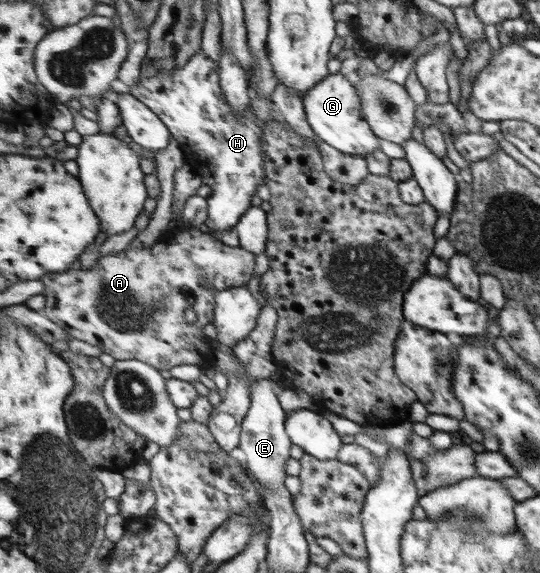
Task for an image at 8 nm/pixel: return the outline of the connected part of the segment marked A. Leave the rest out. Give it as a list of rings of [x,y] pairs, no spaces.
[[[191,227],[188,231],[183,231],[183,233],[179,232],[167,235],[153,247],[135,249],[128,246],[112,257],[107,256],[105,259],[99,259],[96,265],[90,267],[88,270],[70,269],[68,272],[50,273],[42,277],[41,281],[46,287],[46,292],[44,293],[46,297],[46,307],[43,309],[43,313],[47,315],[47,318],[50,318],[53,322],[67,330],[75,339],[95,345],[103,352],[112,355],[119,361],[129,359],[143,360],[143,363],[148,363],[158,370],[168,370],[183,364],[208,366],[211,365],[215,359],[215,355],[213,354],[215,344],[212,340],[205,337],[203,327],[207,324],[214,324],[216,319],[215,295],[229,288],[245,287],[245,285],[253,279],[256,273],[256,267],[256,255],[249,252],[247,249],[243,249],[243,247],[240,246],[229,247],[229,245],[217,241],[205,228],[199,229]]]

